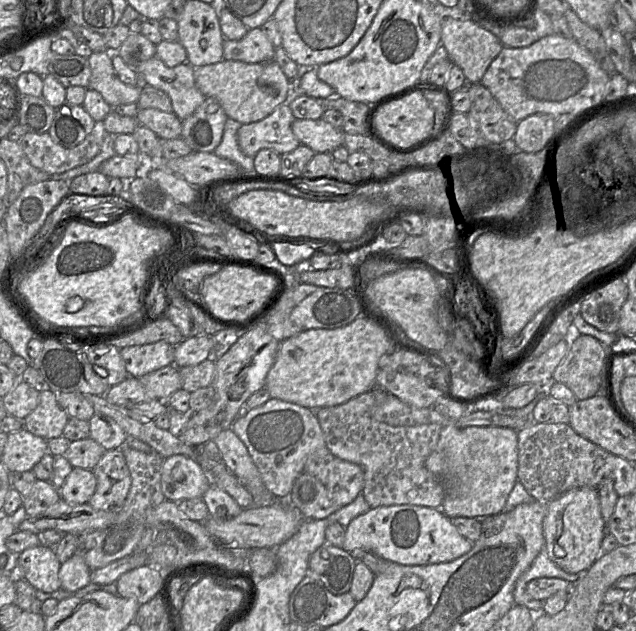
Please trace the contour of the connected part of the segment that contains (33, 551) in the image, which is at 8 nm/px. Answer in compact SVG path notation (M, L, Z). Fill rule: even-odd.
M40 544L19 554L16 574L23 577L35 590L52 593L61 589L60 567L54 546Z

